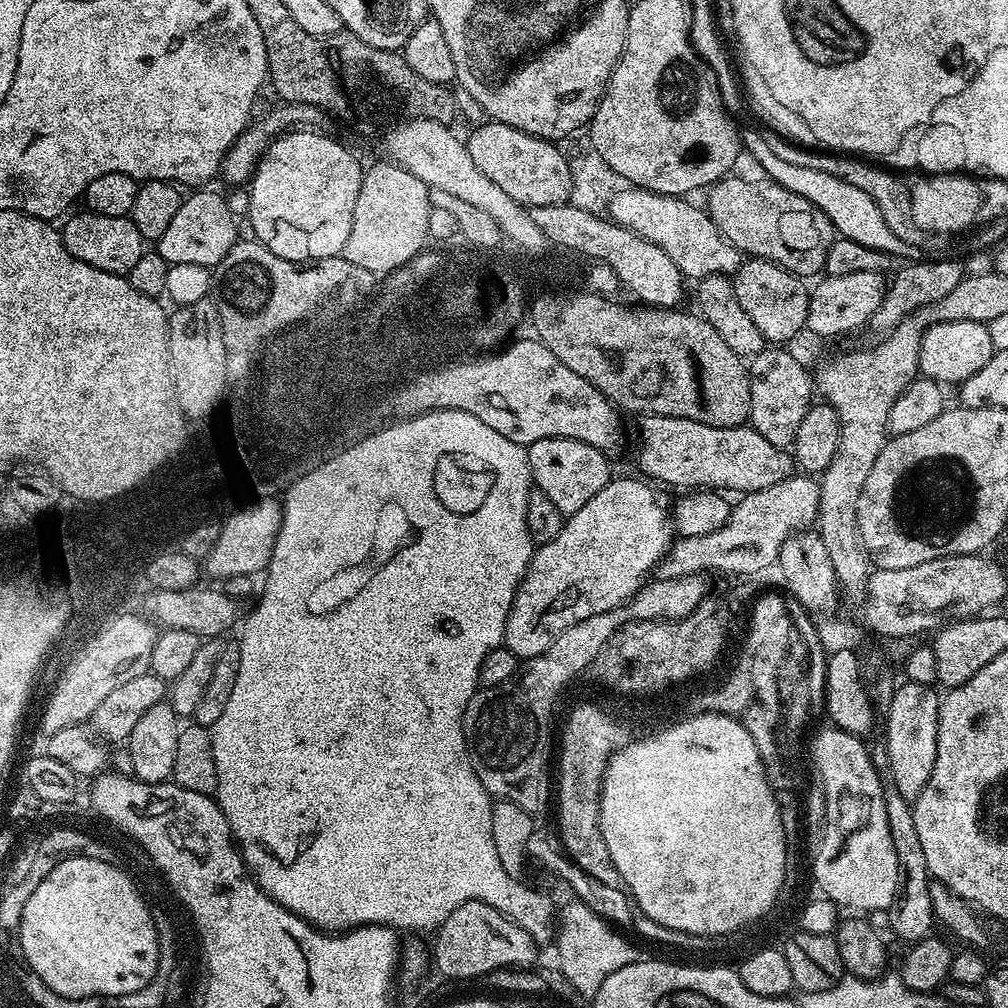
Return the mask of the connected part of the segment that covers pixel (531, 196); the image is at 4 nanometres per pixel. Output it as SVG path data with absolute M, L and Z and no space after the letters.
M480 122L473 128L476 129L466 136L470 159L482 174L486 174L486 178L490 178L490 182L497 184L505 194L510 194L514 202L528 210L569 203L572 182L568 158L563 151L560 153L556 149L559 147L553 141L495 122Z

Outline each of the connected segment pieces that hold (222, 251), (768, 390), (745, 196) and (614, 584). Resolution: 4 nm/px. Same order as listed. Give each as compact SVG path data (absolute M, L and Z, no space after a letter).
M196 190L193 196L185 195L180 201L178 214L170 221L170 227L162 238L155 241L154 248L166 258L169 264L181 264L191 262L194 266L206 266L212 268L236 245L238 233L236 233L237 217L233 216L227 199L216 192L204 192L208 190Z
M768 346L751 357L748 418L752 429L762 434L766 442L788 450L794 442L794 434L798 434L802 418L806 418L806 410L814 403L814 380L798 357L784 351L788 350L780 346Z
M733 174L717 180L706 195L708 217L742 254L774 262L801 278L816 278L824 272L826 256L838 233L831 219L814 202L806 202L802 195L784 189L772 179L746 182Z
M619 478L609 480L606 487L598 490L598 494L594 494L594 498L590 498L590 502L586 502L586 506L582 506L582 510L578 510L573 516L565 519L558 538L539 545L533 551L532 561L528 563L524 580L520 583L520 589L516 592L510 614L506 618L506 630L504 631L503 647L512 651L521 661L527 662L533 660L536 656L541 656L554 642L554 638L558 638L558 634L562 634L562 630L570 630L570 626L574 626L586 618L594 618L594 614L606 614L607 612L614 611L615 608L627 604L636 595L639 588L644 587L649 579L648 572L655 573L660 561L668 555L668 549L674 543L674 525L669 505L664 505L663 498L652 489L655 487L651 483L645 482L643 479L640 480L619 480Z

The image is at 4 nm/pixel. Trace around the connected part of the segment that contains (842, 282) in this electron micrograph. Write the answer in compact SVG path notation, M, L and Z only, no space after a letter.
M861 270L858 274L825 275L815 284L808 294L807 331L812 331L816 336L844 336L847 332L858 331L862 326L864 328L878 306L882 305L886 276L883 272Z

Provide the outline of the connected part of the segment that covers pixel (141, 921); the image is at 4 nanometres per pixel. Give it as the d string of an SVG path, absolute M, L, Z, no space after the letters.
M70 857L54 866L50 874L38 883L34 894L27 896L25 909L22 910L19 941L20 948L24 951L25 962L29 968L50 986L60 996L121 996L122 994L134 994L134 990L142 990L154 978L159 962L159 938L156 936L155 922L151 918L151 910L147 901L141 895L132 877L120 868L111 864L108 858L98 859L90 857Z

